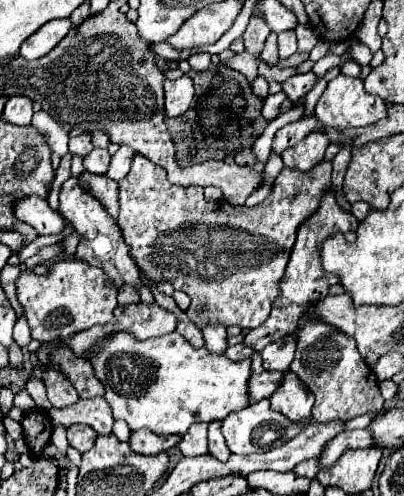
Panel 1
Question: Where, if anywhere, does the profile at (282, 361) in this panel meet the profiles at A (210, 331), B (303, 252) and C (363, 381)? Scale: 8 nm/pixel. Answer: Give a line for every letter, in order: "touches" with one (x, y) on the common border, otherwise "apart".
A: apart
B: touches (277, 340)
C: touches (294, 353)

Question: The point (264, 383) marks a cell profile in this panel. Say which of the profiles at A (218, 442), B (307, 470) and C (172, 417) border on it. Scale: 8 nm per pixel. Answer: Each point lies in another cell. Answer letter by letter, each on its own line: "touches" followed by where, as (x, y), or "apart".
A: apart
B: apart
C: touches (249, 380)

